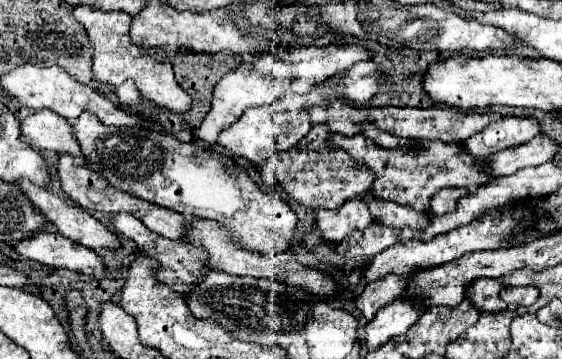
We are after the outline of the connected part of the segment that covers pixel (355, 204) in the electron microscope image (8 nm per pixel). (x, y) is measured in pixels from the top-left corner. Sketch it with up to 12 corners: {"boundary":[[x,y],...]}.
{"boundary":[[354,197],[334,211],[316,211],[324,243],[340,243],[372,221]]}

